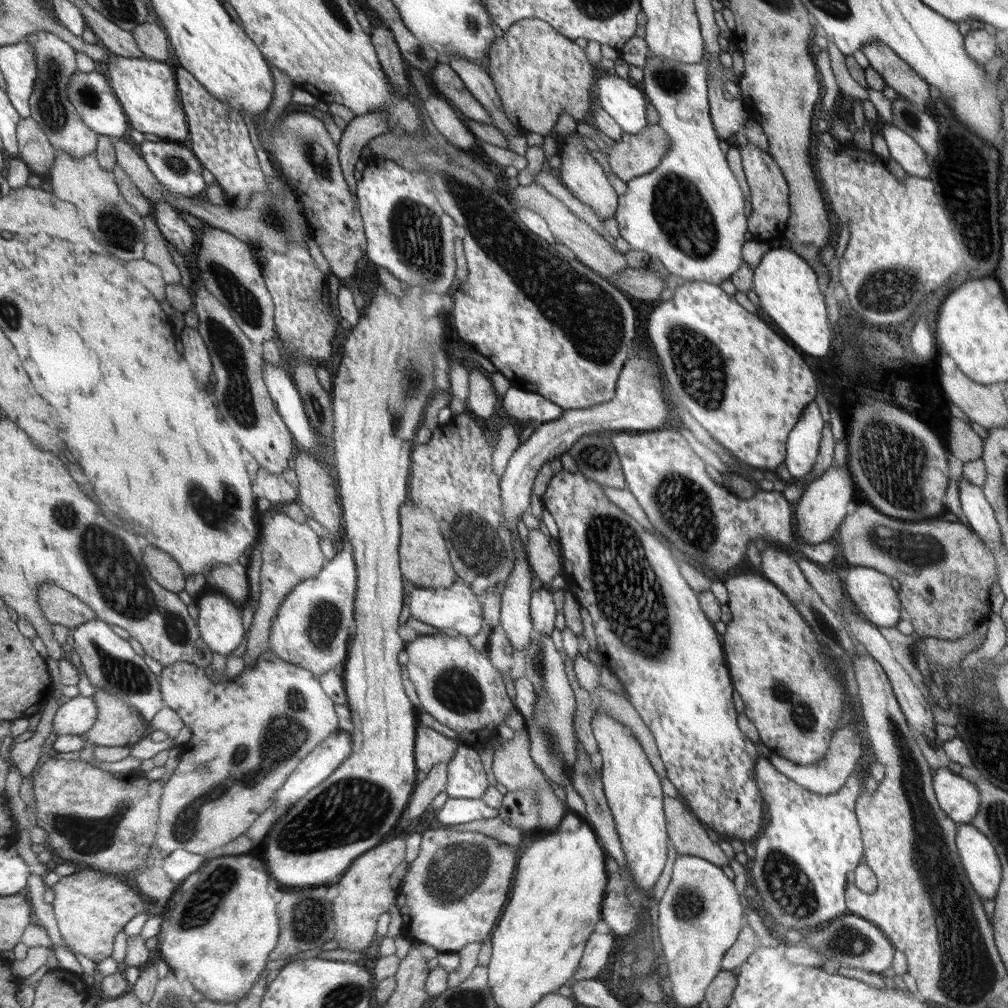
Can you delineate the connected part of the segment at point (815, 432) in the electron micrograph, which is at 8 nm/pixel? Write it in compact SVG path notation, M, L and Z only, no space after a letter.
M810 402L800 414L799 421L787 435L785 468L792 481L801 480L810 473L817 460L817 446L823 428L823 420L817 412L817 406Z

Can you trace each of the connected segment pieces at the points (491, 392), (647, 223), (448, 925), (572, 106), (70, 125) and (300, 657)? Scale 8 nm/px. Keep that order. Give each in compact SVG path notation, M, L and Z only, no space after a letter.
M471 370L468 372L467 382L466 406L468 410L481 420L489 418L497 400L497 393L491 381L480 371Z
M655 54L648 55L648 59L642 66L644 75L639 85L643 86L643 94L647 96L651 106L658 112L659 121L657 125L662 127L668 134L671 140L670 148L666 156L659 161L659 164L650 173L632 178L626 182L626 191L618 196L618 206L613 216L617 221L618 236L621 236L629 244L629 250L639 250L639 252L645 252L651 260L659 260L669 275L680 276L686 281L701 281L711 283L711 285L719 285L723 280L727 280L742 263L742 246L746 242L743 234L749 230L749 223L743 213L745 195L742 193L733 171L727 168L727 164L725 164L725 156L723 156L721 148L717 146L718 134L713 132L713 126L711 126L711 120L709 120L710 108L707 108L708 96L705 96L705 82L708 82L708 80L705 80L705 68L707 68L707 65L708 58L703 58L698 63L688 65L687 63L677 62Z
M427 830L421 836L416 858L396 889L395 905L403 920L403 932L412 941L433 946L437 953L457 953L465 944L485 940L507 900L511 874L516 870L515 848L474 831Z
M525 18L510 25L507 34L495 37L485 68L508 121L521 132L550 135L559 114L569 113L576 121L589 110L589 86L593 70L583 50L571 39L537 18Z
M47 31L31 33L24 40L34 48L35 58L38 61L35 92L30 98L32 117L40 124L58 152L65 151L77 158L95 153L98 149L100 134L87 126L77 107L70 101L70 95L67 94L72 78L78 72L78 50L75 50L75 47L71 46L66 39Z
M341 541L339 551L315 578L294 586L280 604L270 628L270 648L280 659L311 671L315 676L345 662L354 622L357 568L352 546Z

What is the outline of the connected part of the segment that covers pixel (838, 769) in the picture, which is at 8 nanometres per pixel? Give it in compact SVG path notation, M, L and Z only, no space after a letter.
M847 724L834 731L825 756L815 764L809 765L809 767L795 765L790 760L779 758L774 754L771 754L769 758L777 770L782 771L782 774L787 778L794 780L795 783L799 784L799 787L806 788L819 796L835 794L855 771L855 763L858 762L862 754L861 742L863 740L864 736L857 730L857 726Z

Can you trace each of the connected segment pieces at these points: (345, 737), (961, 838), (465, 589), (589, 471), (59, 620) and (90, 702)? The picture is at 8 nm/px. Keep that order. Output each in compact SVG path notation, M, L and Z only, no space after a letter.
M340 730L327 736L302 758L283 787L275 794L275 808L296 804L311 789L326 781L351 752L353 746L349 733Z
M958 824L959 858L971 886L984 900L994 900L1001 884L1002 867L993 844L970 824Z
M456 576L453 585L440 589L411 587L409 597L409 612L414 619L441 631L453 628L461 636L475 636L481 630L481 604L477 602L475 593L466 585L462 578Z
M605 432L591 433L579 438L567 451L578 471L602 487L626 488L621 459L617 458L614 443Z
M57 584L41 585L40 605L45 616L53 624L61 624L72 630L98 618L97 613L88 604Z
M77 695L56 712L54 733L57 737L68 734L85 736L95 726L98 716L98 706L93 696Z

